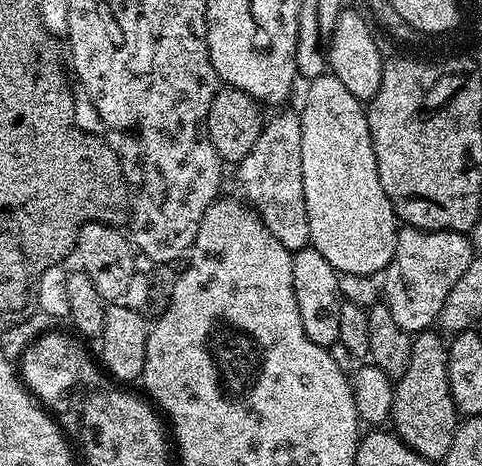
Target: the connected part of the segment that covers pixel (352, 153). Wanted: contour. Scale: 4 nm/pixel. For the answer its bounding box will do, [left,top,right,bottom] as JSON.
[300,75,400,277]

